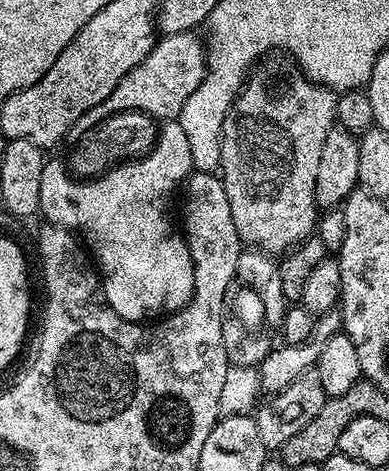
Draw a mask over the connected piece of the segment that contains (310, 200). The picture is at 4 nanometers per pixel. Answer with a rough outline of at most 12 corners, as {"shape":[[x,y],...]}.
{"shape":[[288,55],[250,72],[219,164],[235,231],[314,236],[334,90]]}

